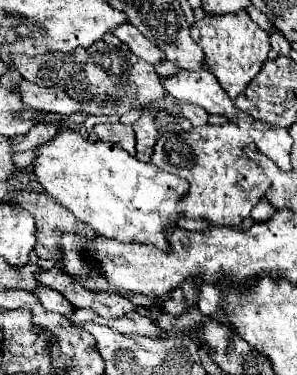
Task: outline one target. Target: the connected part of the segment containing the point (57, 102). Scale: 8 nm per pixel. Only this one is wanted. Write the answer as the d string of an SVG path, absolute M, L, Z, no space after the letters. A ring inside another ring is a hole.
M22 81L20 97L22 97L22 103L28 105L30 109L40 109L48 113L70 115L80 109L80 101L68 97L68 93L64 93L58 87L40 87L36 83Z

